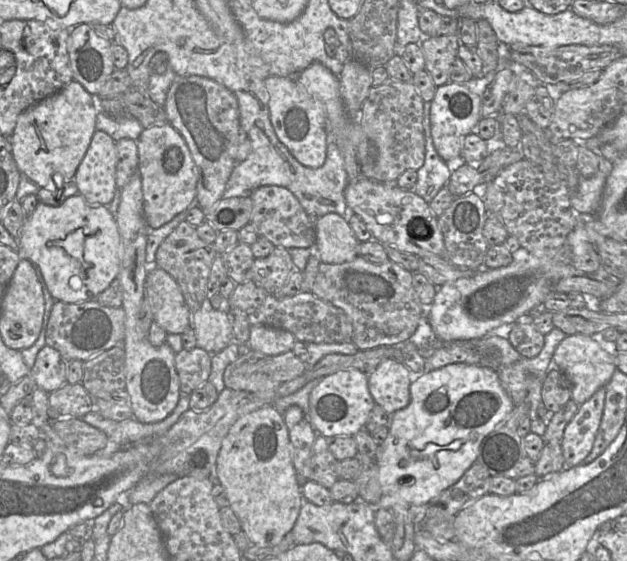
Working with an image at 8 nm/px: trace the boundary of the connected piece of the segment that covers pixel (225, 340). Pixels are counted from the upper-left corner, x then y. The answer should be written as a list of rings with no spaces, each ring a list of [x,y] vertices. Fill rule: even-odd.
[[[207,297],[200,308],[192,313],[191,327],[196,334],[197,347],[204,349],[211,355],[221,352],[233,342],[233,329],[227,312],[214,309]]]

